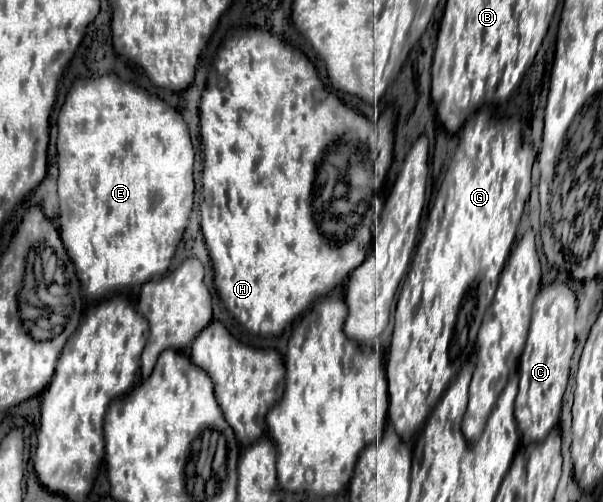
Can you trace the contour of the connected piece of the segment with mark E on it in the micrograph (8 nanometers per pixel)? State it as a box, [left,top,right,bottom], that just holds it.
[56,73,194,301]

